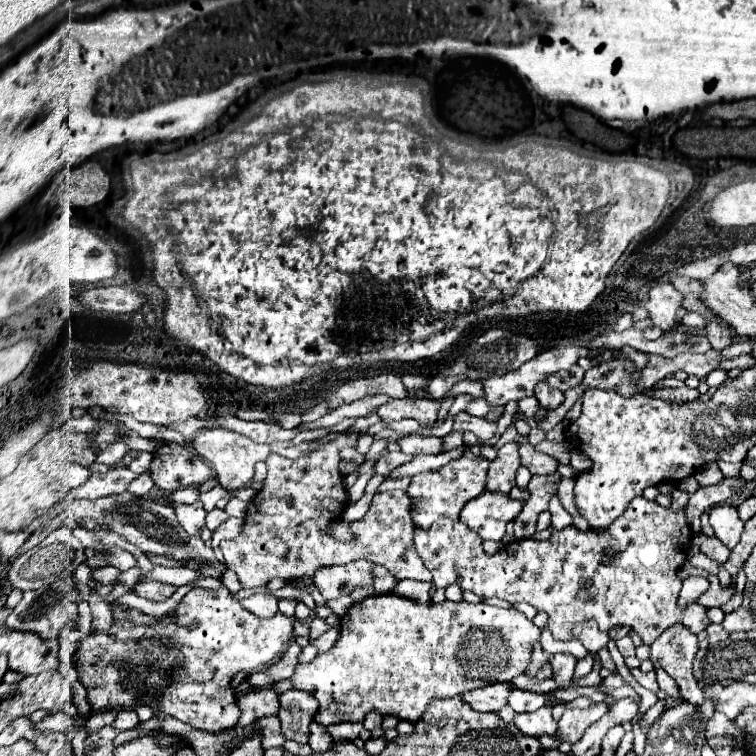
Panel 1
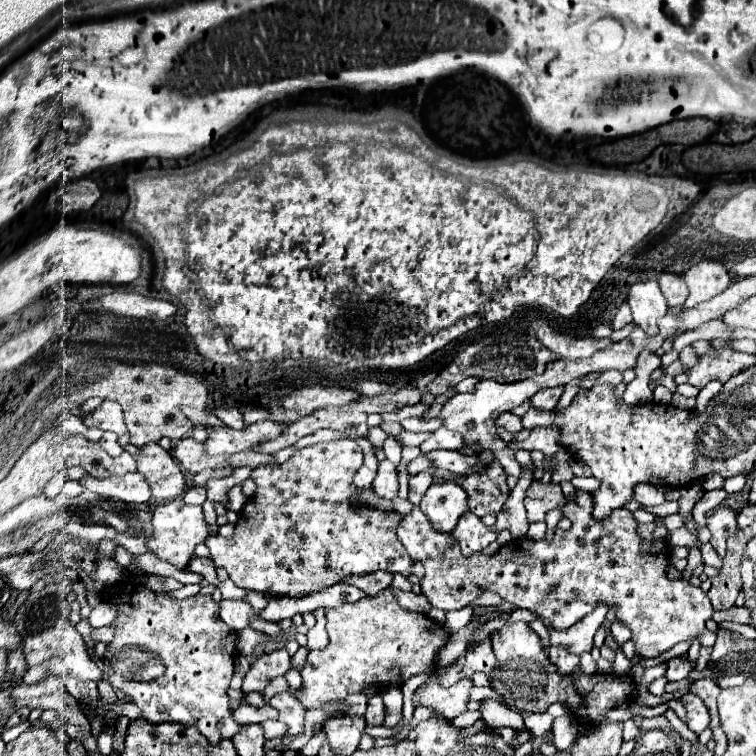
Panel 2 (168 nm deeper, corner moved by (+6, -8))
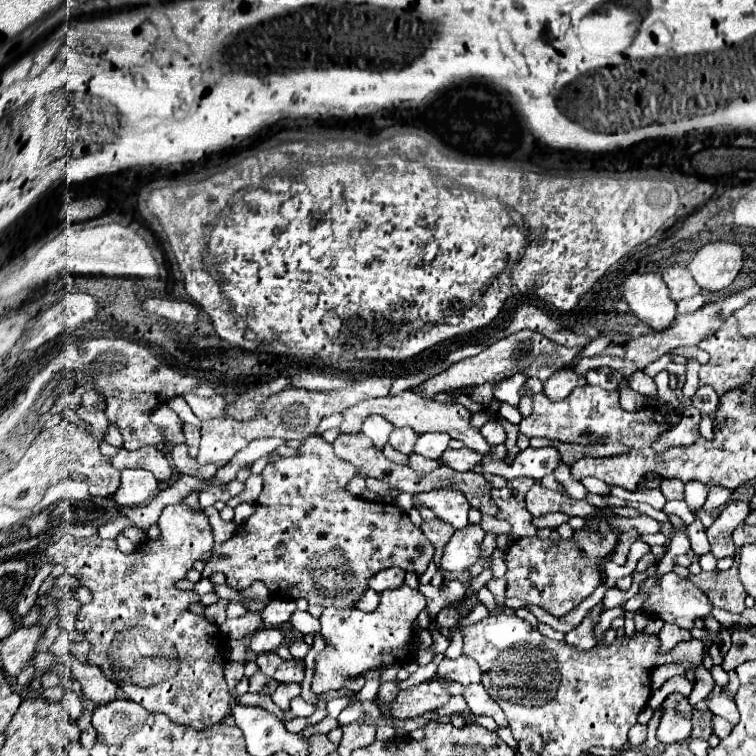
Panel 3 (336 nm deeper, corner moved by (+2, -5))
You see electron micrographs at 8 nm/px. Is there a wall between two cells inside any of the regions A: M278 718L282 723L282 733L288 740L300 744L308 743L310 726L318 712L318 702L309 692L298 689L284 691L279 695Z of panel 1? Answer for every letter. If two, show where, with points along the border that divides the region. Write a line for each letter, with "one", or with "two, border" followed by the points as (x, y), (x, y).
A: one

